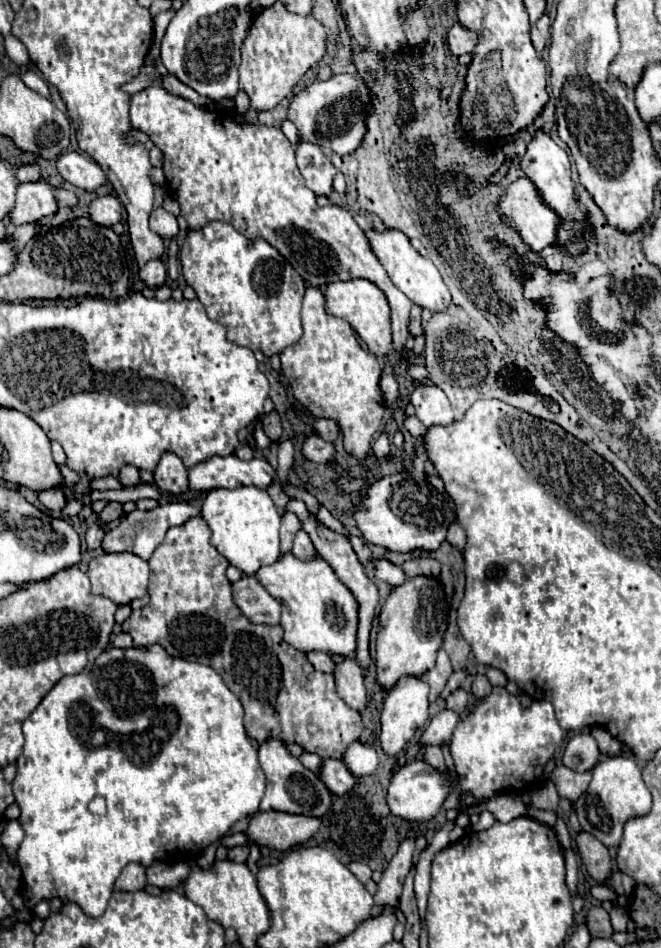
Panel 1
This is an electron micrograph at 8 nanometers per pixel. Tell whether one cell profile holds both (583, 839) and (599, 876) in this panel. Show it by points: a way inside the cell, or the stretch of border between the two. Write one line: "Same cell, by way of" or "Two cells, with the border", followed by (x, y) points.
Same cell, by way of (587, 858)

